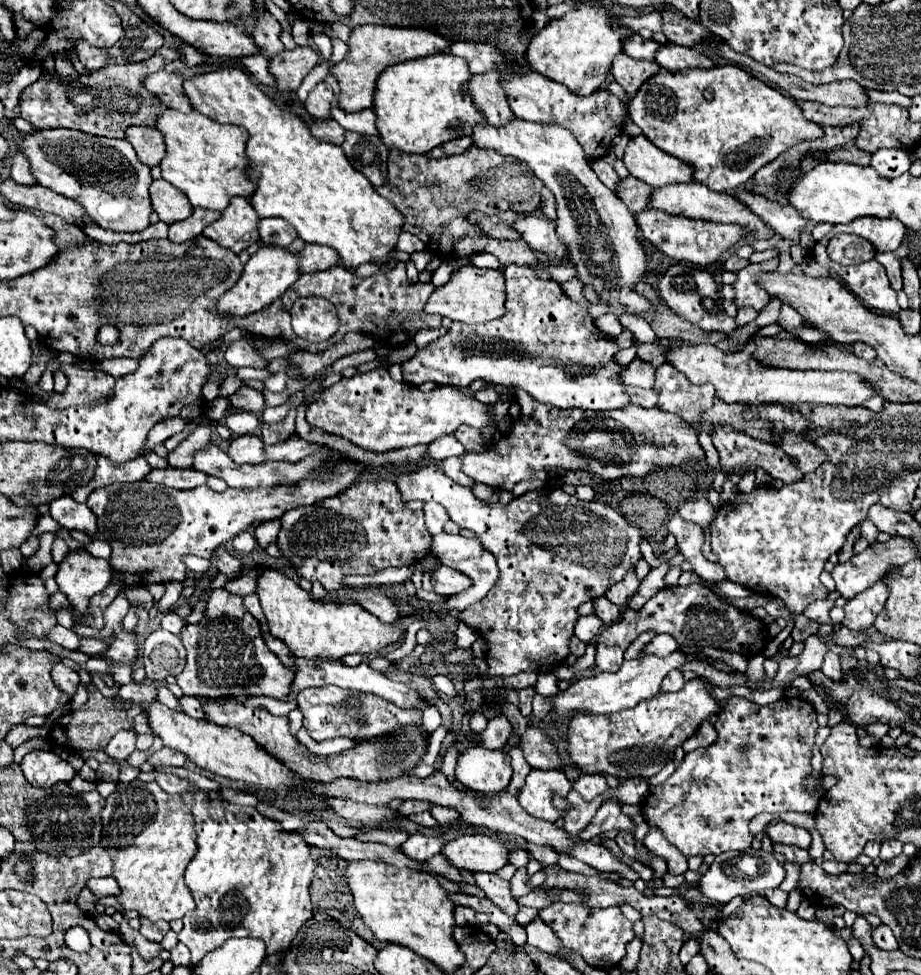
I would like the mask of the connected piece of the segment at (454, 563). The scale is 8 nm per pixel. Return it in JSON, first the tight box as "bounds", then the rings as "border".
{"bounds":[432,533,498,611],"border":[[[440,533],[440,535],[434,535],[434,539],[432,539],[432,551],[440,557],[440,563],[442,565],[452,567],[452,569],[458,569],[460,573],[464,573],[464,575],[468,575],[472,579],[472,587],[466,593],[462,593],[462,597],[450,597],[448,599],[448,607],[450,609],[462,611],[466,605],[472,605],[472,603],[480,601],[492,589],[492,585],[498,579],[496,559],[494,559],[494,555],[488,549],[484,549],[480,545],[478,539],[466,539],[462,535],[446,535],[446,533]]]}

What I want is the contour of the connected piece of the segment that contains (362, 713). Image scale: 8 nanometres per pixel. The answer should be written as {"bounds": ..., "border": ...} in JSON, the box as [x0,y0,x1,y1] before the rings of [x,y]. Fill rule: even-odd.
{"bounds":[298,685,422,741],"border":[[[324,685],[316,689],[304,689],[298,693],[298,709],[304,715],[304,727],[314,741],[326,741],[334,737],[348,737],[348,739],[372,739],[384,733],[398,731],[406,725],[422,725],[422,713],[414,709],[400,709],[394,703],[380,699],[376,695],[340,689],[334,685]]]}

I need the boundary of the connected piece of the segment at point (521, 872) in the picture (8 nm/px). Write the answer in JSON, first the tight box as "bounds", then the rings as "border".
{"bounds":[510,867,544,899],"border":[[[520,867],[520,869],[516,869],[514,877],[510,879],[512,897],[514,897],[514,899],[520,899],[522,895],[528,895],[528,893],[532,893],[534,889],[542,887],[542,883],[544,883],[544,871],[538,871],[536,875],[530,877],[530,875],[526,873],[526,867]]]}

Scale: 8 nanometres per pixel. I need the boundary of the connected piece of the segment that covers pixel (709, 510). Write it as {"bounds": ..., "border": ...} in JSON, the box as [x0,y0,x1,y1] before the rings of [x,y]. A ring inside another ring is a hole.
{"bounds":[678,499,716,527],"border":[[[690,499],[690,501],[684,501],[678,505],[678,513],[682,515],[682,519],[694,521],[700,527],[704,527],[704,525],[712,523],[716,509],[706,499]]]}

